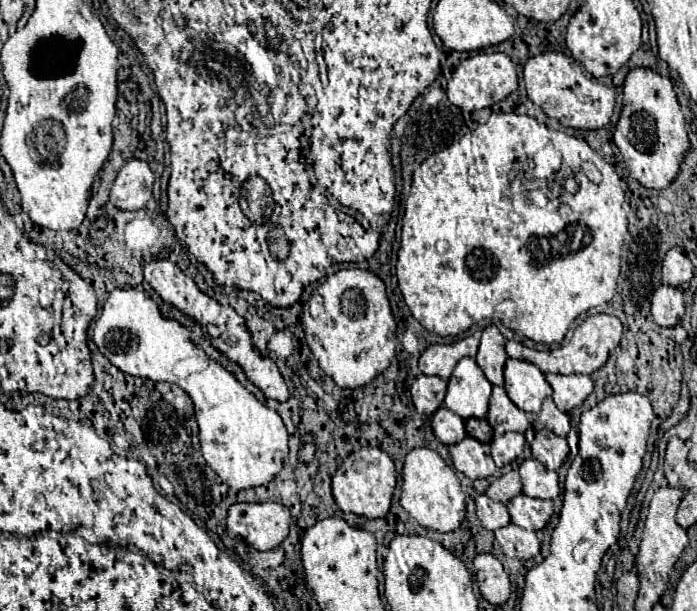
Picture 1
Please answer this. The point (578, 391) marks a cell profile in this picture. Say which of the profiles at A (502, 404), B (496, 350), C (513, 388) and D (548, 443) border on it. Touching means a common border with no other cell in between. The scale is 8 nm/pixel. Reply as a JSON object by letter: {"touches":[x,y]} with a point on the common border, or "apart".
{"A":"apart","B":"apart","C":{"touches":[549,385]},"D":"apart"}

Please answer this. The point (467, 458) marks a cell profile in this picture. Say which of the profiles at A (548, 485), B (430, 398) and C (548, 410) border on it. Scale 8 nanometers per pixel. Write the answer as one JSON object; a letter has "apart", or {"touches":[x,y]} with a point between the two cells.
{"A":"apart","B":"apart","C":"apart"}

